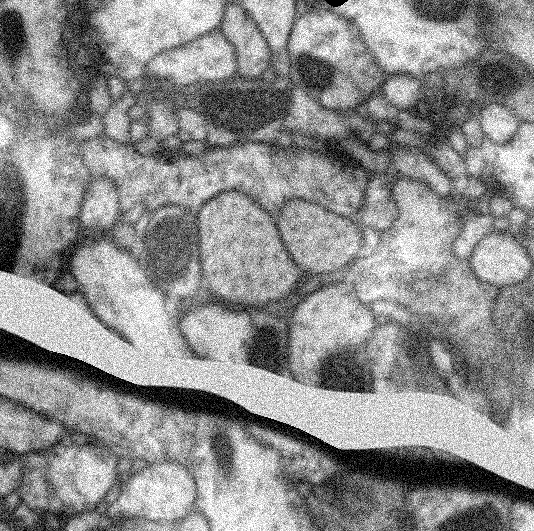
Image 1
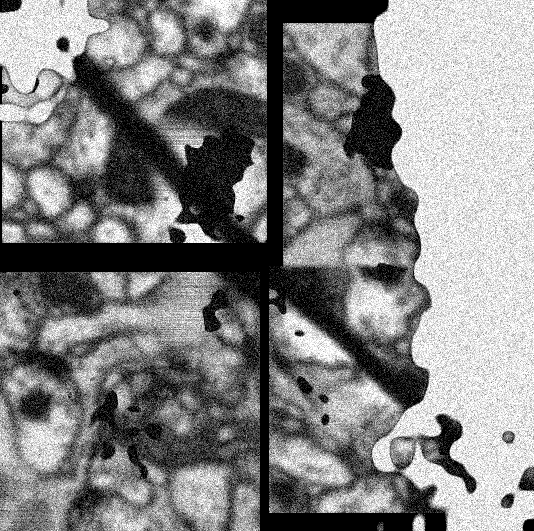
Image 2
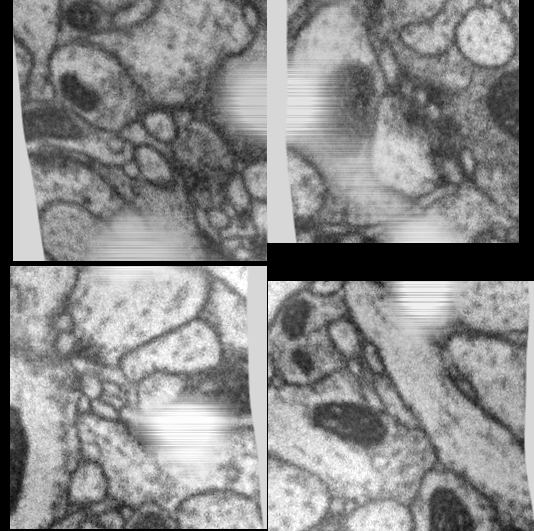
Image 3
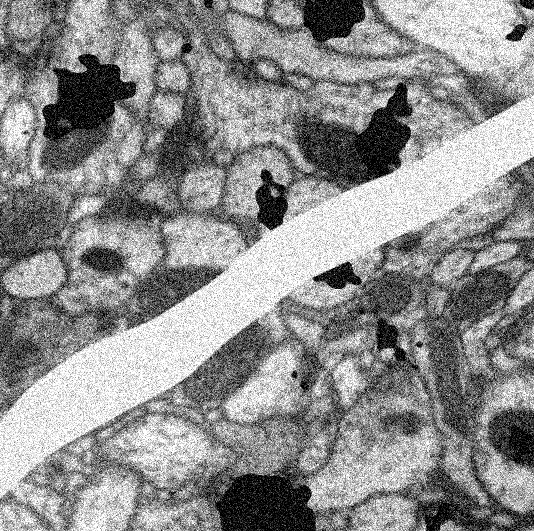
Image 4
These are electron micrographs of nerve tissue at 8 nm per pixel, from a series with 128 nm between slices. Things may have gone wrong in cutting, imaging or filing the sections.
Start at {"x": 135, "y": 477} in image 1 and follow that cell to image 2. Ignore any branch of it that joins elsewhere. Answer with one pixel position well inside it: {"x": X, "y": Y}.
{"x": 199, "y": 493}

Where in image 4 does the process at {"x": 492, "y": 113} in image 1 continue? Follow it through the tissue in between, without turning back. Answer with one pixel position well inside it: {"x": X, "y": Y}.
{"x": 15, "y": 129}

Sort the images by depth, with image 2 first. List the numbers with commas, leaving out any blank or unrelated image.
2, 4, 3, 1

